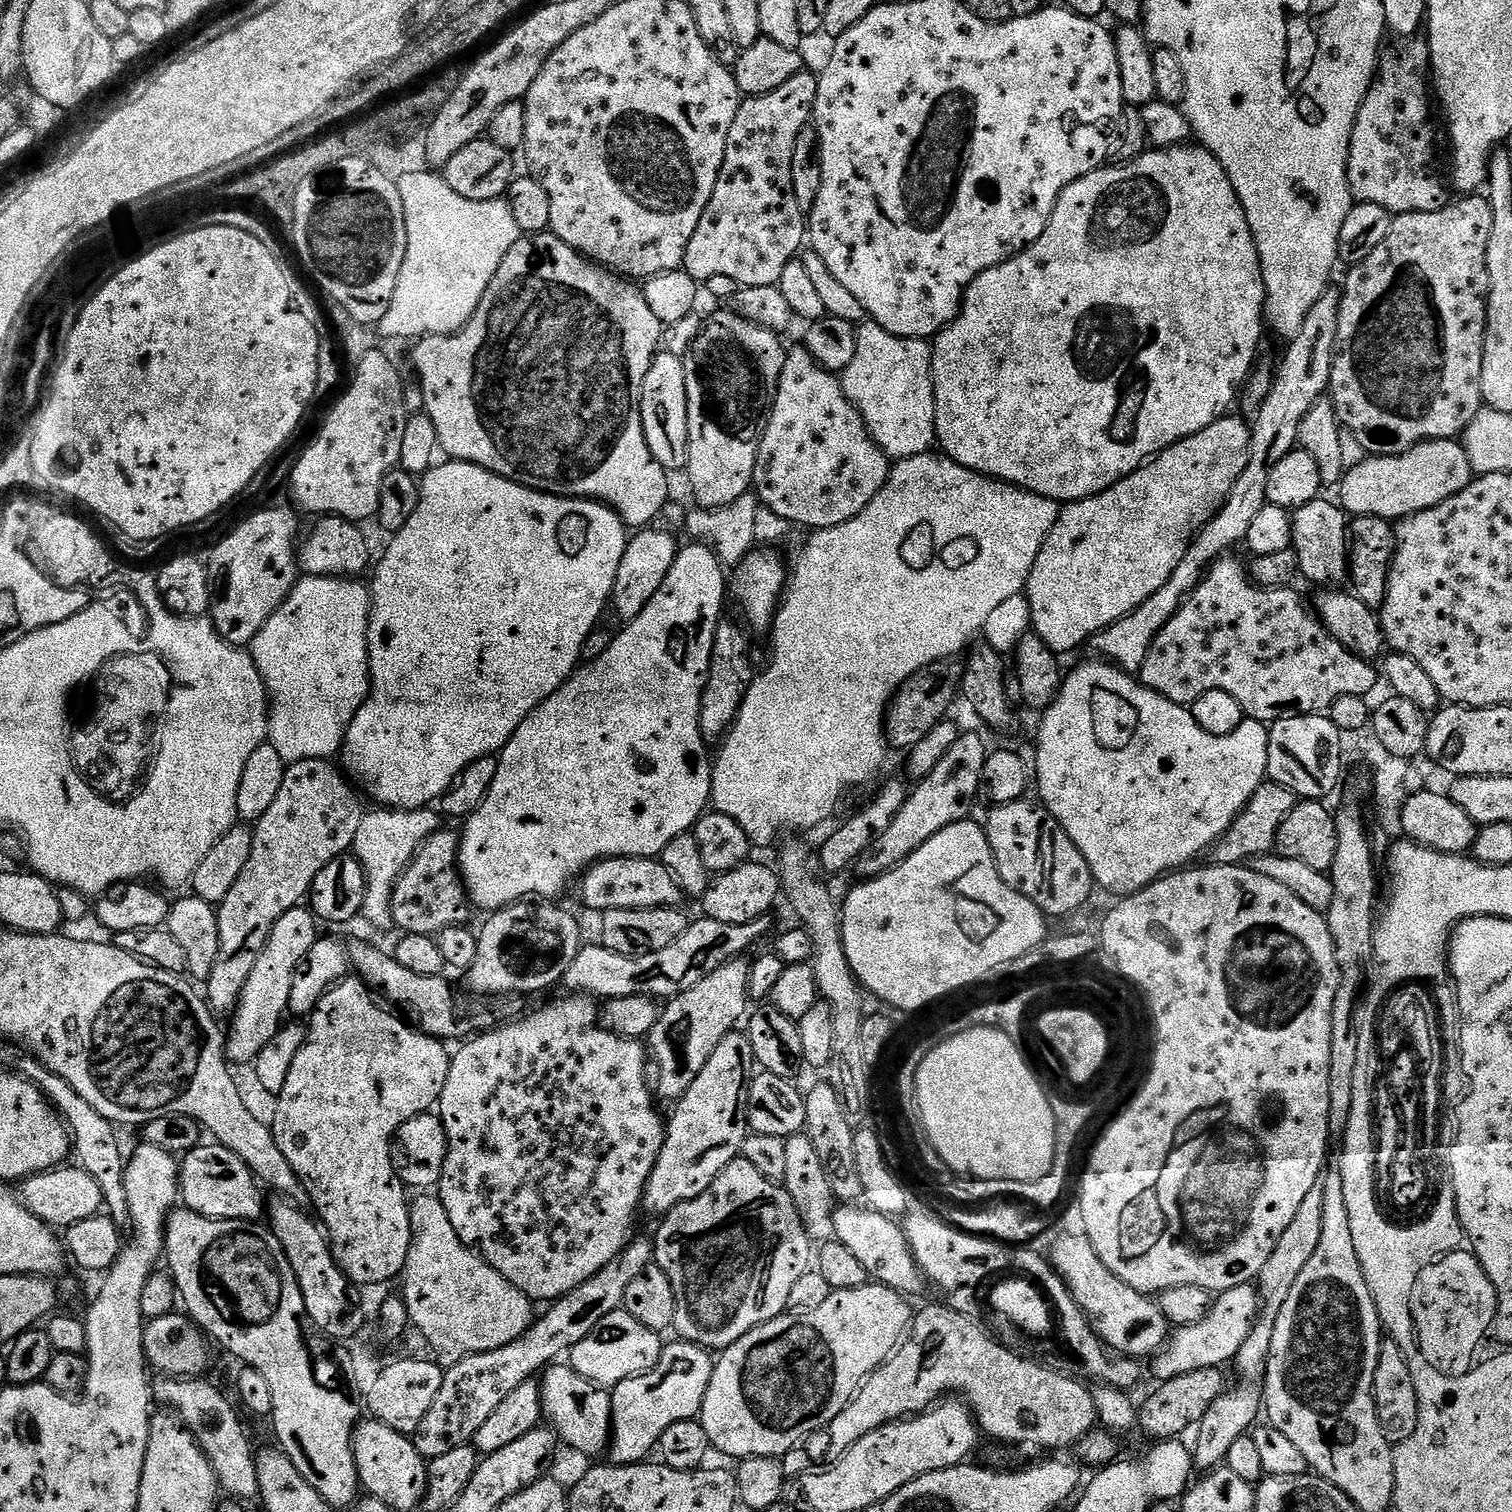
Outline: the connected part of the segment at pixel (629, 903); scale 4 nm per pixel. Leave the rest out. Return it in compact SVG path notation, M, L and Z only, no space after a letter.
M609 856L593 864L579 877L580 900L595 914L610 910L642 910L643 908L680 908L685 903L684 891L670 878L670 870L659 859L643 856Z

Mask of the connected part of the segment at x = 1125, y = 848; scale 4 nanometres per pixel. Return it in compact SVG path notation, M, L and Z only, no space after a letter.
M1091 658L1085 664L1080 664L1072 673L1063 677L1060 693L1056 695L1055 702L1043 709L1040 720L1040 729L1036 732L1036 774L1034 770L1034 784L1040 787L1039 799L1048 813L1056 819L1066 830L1070 842L1078 846L1082 858L1086 858L1086 866L1090 866L1090 874L1097 885L1100 884L1108 892L1113 892L1113 897L1123 898L1134 892L1140 892L1150 886L1160 877L1168 875L1191 865L1195 856L1200 856L1209 851L1220 837L1230 830L1234 818L1254 798L1260 784L1265 783L1268 774L1268 729L1269 725L1260 720L1245 718L1234 730L1225 736L1206 734L1198 722L1194 722L1191 711L1183 704L1170 702L1162 694L1150 690L1145 684L1140 683L1135 675L1129 674L1122 668L1117 668L1111 662L1100 658Z

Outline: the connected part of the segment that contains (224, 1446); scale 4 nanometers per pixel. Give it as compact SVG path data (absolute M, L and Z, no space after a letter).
M156 1378L151 1381L152 1398L157 1405L171 1410L184 1422L184 1427L192 1433L192 1437L212 1463L212 1469L221 1489L228 1492L233 1501L249 1502L259 1497L258 1472L254 1447L248 1441L248 1434L236 1414L233 1401L223 1396L204 1378Z

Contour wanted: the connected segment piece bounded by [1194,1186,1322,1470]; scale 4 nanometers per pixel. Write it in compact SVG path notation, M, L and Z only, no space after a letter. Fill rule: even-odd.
M1318 1186L1306 1194L1302 1206L1294 1213L1290 1226L1282 1230L1282 1238L1278 1238L1278 1246L1274 1246L1274 1254L1270 1254L1266 1266L1262 1266L1258 1277L1258 1292L1261 1309L1252 1324L1250 1334L1246 1334L1246 1342L1238 1350L1234 1361L1236 1367L1236 1385L1229 1387L1217 1398L1210 1410L1195 1425L1196 1448L1194 1444L1194 1464L1197 1469L1211 1470L1221 1467L1227 1461L1230 1445L1238 1442L1257 1423L1256 1415L1261 1415L1264 1399L1264 1375L1270 1354L1270 1342L1274 1339L1274 1322L1278 1322L1278 1310L1282 1310L1282 1302L1286 1302L1286 1294L1294 1287L1294 1281L1306 1262L1314 1255L1322 1235L1322 1187Z

